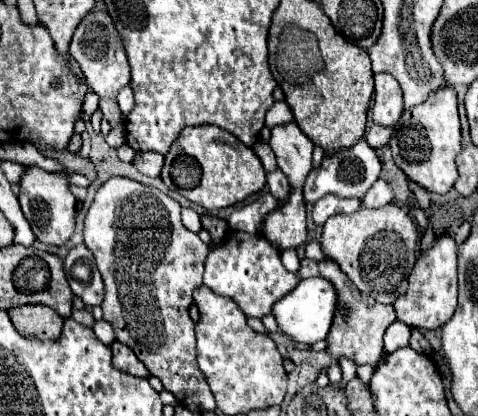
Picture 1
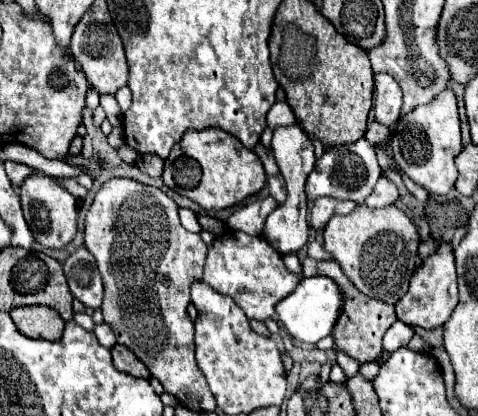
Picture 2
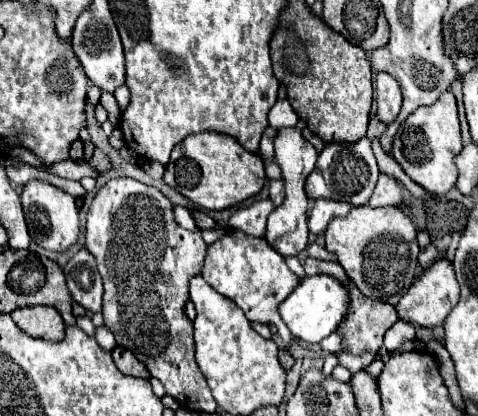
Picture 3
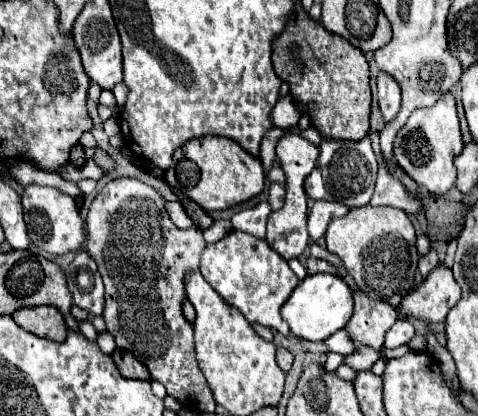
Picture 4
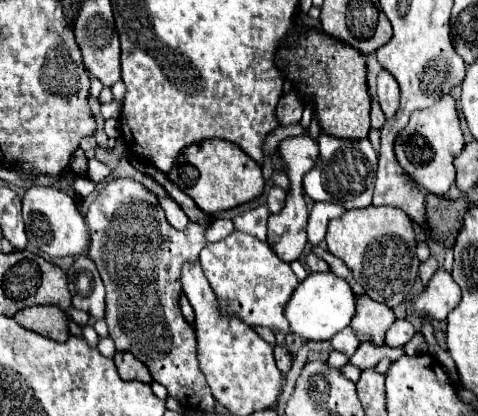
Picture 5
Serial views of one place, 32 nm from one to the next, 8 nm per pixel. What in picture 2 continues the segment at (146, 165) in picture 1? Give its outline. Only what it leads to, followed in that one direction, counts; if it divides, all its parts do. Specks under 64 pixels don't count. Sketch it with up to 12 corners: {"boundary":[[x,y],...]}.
{"boundary":[[140,154],[136,166],[140,172],[160,178],[164,160],[156,154]]}

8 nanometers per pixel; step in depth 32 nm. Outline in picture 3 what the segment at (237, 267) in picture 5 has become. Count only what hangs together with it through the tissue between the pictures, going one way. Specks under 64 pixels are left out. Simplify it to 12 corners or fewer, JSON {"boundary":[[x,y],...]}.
{"boundary":[[228,230],[202,276],[250,322],[292,334],[278,304],[300,278],[264,238]]}

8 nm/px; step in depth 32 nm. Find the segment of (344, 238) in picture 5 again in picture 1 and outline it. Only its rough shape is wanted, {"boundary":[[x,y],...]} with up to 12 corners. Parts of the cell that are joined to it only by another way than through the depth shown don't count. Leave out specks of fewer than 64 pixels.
{"boundary":[[394,202],[336,214],[322,252],[382,304],[406,292],[418,226]]}

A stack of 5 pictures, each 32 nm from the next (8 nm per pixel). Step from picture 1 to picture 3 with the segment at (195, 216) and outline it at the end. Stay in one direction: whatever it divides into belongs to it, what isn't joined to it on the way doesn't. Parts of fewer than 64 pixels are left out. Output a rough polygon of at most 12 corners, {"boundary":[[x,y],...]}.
{"boundary":[[176,206],[176,222],[186,230],[198,230],[188,208]]}

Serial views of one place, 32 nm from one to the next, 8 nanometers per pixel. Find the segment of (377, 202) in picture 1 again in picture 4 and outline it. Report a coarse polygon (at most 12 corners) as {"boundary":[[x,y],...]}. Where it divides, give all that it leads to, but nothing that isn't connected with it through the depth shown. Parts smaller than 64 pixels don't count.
{"boundary":[[380,168],[372,206],[396,206],[416,214],[420,198]]}

